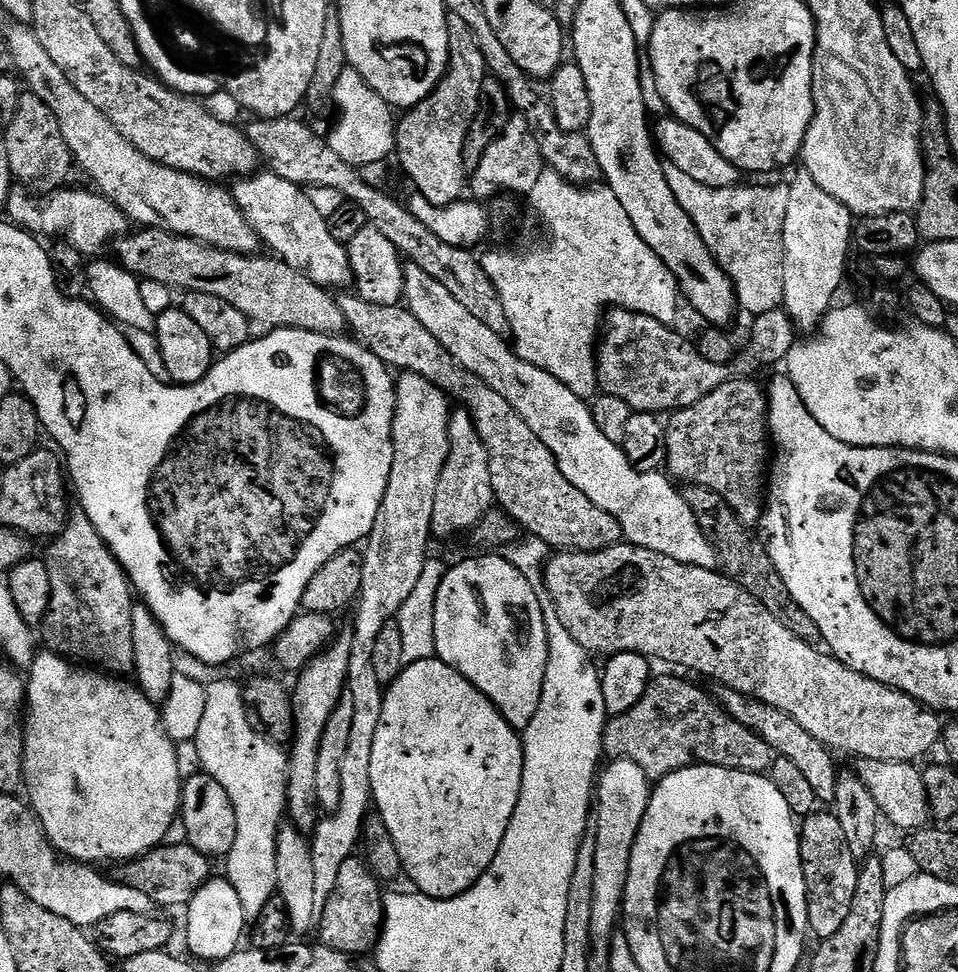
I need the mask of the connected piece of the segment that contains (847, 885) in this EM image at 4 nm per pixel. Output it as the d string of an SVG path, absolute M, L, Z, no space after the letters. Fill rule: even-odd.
M818 810L803 819L799 850L807 890L809 931L813 937L816 935L817 939L825 940L843 925L843 921L850 914L860 864L851 853L842 826L831 811Z

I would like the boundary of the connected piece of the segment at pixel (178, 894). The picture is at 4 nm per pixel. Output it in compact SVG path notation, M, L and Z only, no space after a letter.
M164 844L159 848L152 848L144 856L136 860L121 863L114 875L115 883L125 884L134 890L142 890L146 898L150 898L157 909L180 908L183 909L198 894L198 890L208 880L213 879L213 861L194 850L188 844L170 846Z

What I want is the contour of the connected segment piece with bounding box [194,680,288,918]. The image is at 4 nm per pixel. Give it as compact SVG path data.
M216 680L207 685L206 711L202 714L202 726L198 726L198 734L194 741L196 752L200 755L203 775L214 778L226 794L230 794L230 802L234 806L234 818L238 826L238 834L234 834L234 846L228 851L226 878L234 886L238 898L242 902L245 917L255 918L262 913L262 908L272 896L277 895L275 875L275 842L286 816L288 799L288 752L279 743L273 742L267 735L256 733L257 725L250 715L250 709L244 698L244 688L232 680Z

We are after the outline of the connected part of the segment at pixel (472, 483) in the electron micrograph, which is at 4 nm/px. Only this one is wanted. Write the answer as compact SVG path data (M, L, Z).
M460 406L457 409L457 412L455 409L448 418L448 457L434 494L434 514L430 532L435 539L437 536L440 540L460 536L463 532L464 535L471 533L476 523L494 508L490 458L486 454L486 446L482 438L478 438L474 418L467 408Z

